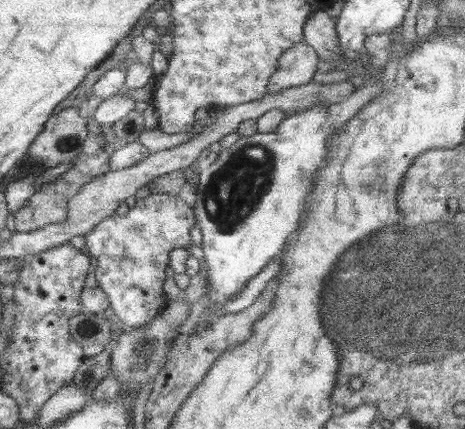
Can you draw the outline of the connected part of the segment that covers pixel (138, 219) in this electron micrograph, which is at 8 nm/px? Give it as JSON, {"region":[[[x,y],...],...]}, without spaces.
{"region":[[[151,194],[147,198],[138,198],[127,214],[104,218],[88,235],[86,248],[93,261],[90,280],[103,291],[108,298],[112,310],[130,328],[144,328],[152,322],[160,310],[166,308],[168,299],[163,290],[165,270],[169,265],[169,252],[176,248],[189,249],[192,245],[190,230],[196,224],[193,208],[185,203],[179,195]]]}

